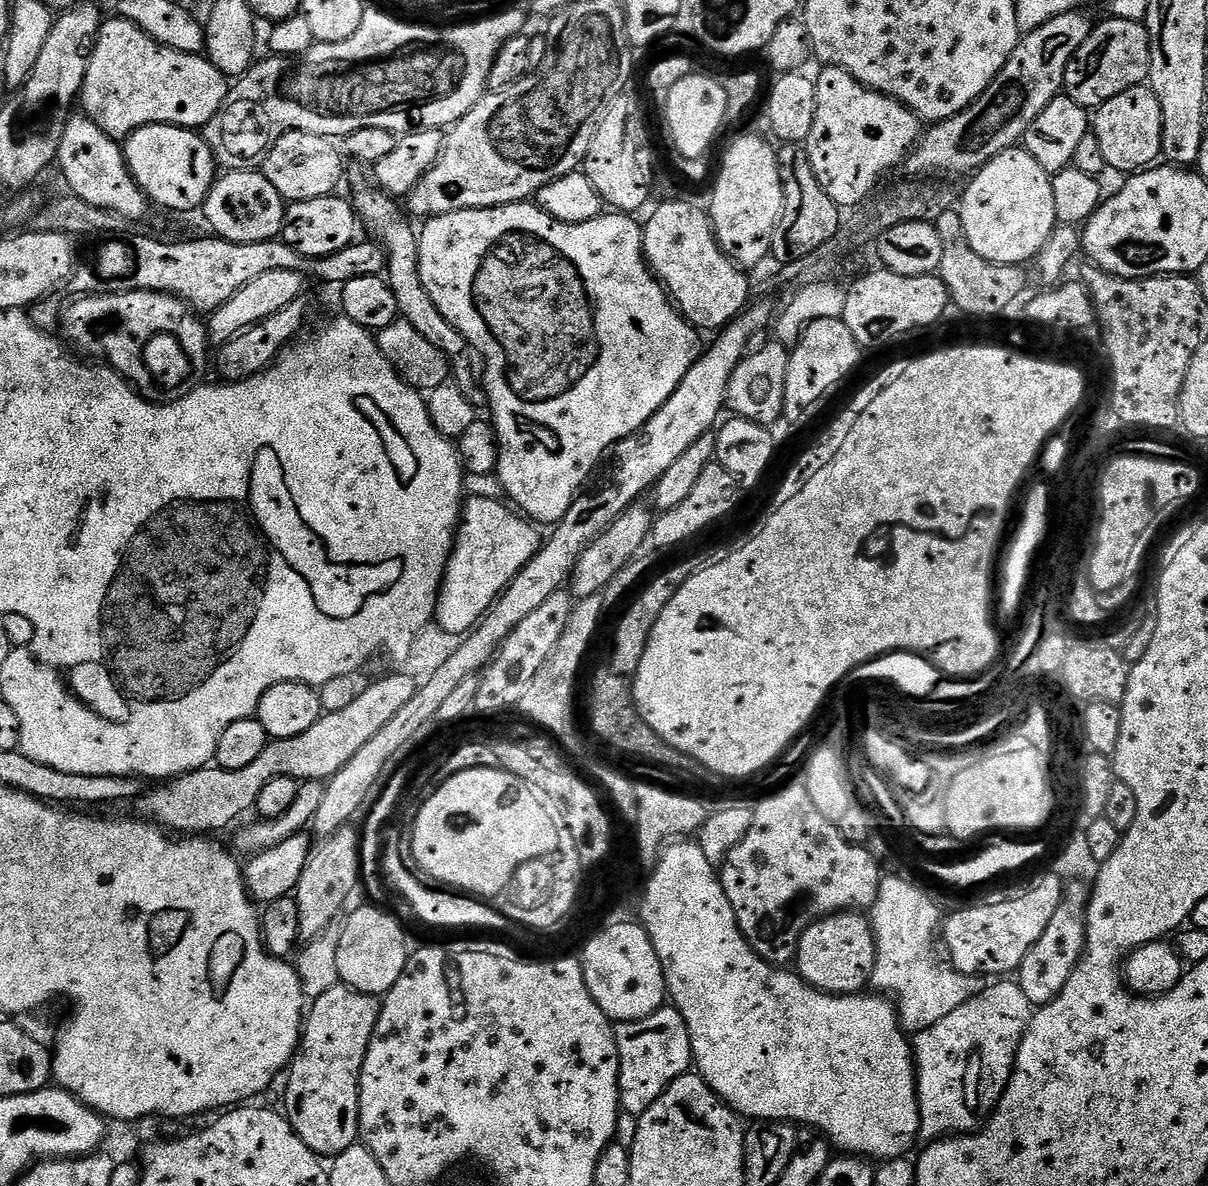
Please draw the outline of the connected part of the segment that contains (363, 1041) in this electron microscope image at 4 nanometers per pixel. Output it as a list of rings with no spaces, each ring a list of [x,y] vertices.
[[[338,983],[334,990],[326,990],[322,998],[311,1001],[306,1012],[298,1055],[287,1069],[288,1089],[284,1092],[284,1108],[292,1128],[321,1158],[341,1156],[357,1143],[360,1135],[360,1075],[366,1050],[372,1041],[380,1017],[381,1001],[374,996],[356,992],[347,984]]]

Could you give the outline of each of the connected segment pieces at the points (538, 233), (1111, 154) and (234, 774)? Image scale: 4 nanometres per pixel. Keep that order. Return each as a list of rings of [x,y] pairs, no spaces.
[[[521,202],[503,204],[501,208],[442,212],[425,219],[424,229],[421,227],[418,232],[420,277],[426,294],[434,298],[434,306],[438,306],[446,322],[450,322],[450,326],[454,326],[458,334],[466,338],[468,347],[473,348],[484,359],[487,411],[492,412],[490,423],[496,429],[496,443],[500,446],[495,474],[501,480],[505,497],[529,521],[537,525],[555,526],[564,517],[566,510],[570,510],[570,506],[589,483],[588,475],[598,468],[612,445],[637,432],[667,402],[670,394],[678,390],[682,378],[686,378],[690,366],[694,366],[702,351],[701,333],[689,324],[688,319],[672,303],[663,284],[644,259],[644,230],[639,223],[636,225],[632,220],[635,219],[628,214],[601,214],[590,222],[567,224],[558,222],[553,216],[547,216],[535,203]]]
[[[1141,86],[1114,94],[1114,98],[1091,113],[1090,131],[1098,138],[1102,158],[1106,158],[1111,171],[1135,174],[1161,159],[1162,106],[1158,106],[1158,98],[1151,87]]]
[[[397,670],[393,676],[384,676],[381,680],[373,679],[368,688],[362,690],[362,694],[354,698],[354,702],[350,702],[350,706],[342,710],[325,712],[318,722],[314,722],[314,726],[310,726],[310,730],[306,730],[306,734],[281,740],[269,739],[262,754],[258,755],[250,766],[238,770],[219,766],[199,768],[196,772],[187,772],[185,776],[178,776],[161,783],[155,787],[158,789],[154,792],[145,791],[144,795],[135,801],[135,815],[172,834],[216,834],[212,832],[220,832],[223,828],[230,827],[239,816],[246,815],[248,811],[251,813],[258,802],[258,794],[262,794],[262,789],[268,783],[274,782],[274,778],[288,776],[297,782],[331,780],[334,774],[338,774],[338,770],[342,770],[342,766],[346,766],[346,762],[350,762],[350,758],[354,758],[354,754],[358,754],[358,750],[362,750],[362,746],[366,746],[366,742],[370,742],[370,738],[374,738],[374,734],[378,734],[378,730],[382,730],[382,726],[386,726],[386,722],[390,722],[390,718],[394,718],[394,714],[398,714],[398,710],[402,710],[402,706],[406,706],[406,702],[410,702],[410,698],[414,698],[416,689],[414,678],[403,670]]]

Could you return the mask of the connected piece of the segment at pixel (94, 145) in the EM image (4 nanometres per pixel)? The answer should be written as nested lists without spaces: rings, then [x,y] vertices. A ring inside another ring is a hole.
[[[83,114],[63,121],[60,130],[60,149],[56,155],[58,169],[68,183],[67,191],[73,196],[106,210],[122,214],[130,222],[136,222],[147,214],[150,201],[144,191],[136,185],[132,171],[124,157],[121,141],[106,135],[92,119]]]

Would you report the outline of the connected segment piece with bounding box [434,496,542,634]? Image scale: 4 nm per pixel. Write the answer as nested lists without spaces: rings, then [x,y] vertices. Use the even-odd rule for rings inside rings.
[[[474,496],[463,501],[456,539],[436,598],[434,620],[441,630],[467,634],[487,615],[541,546],[542,536],[530,527],[507,503]]]

